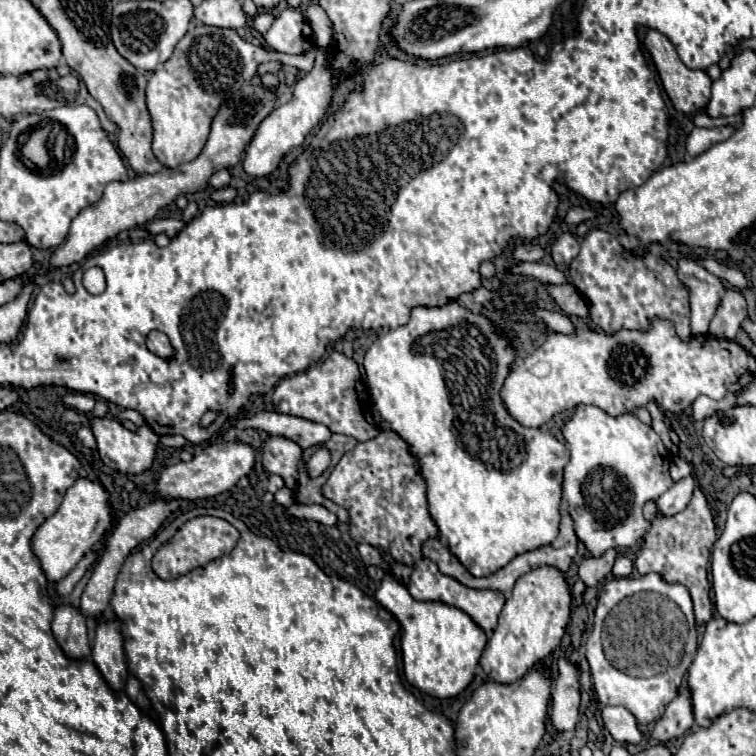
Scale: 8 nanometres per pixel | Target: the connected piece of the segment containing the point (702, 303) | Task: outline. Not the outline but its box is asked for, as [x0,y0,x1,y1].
[677,259,725,335]

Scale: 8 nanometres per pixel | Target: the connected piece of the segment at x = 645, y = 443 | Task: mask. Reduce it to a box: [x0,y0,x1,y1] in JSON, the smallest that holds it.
[563,405,673,557]

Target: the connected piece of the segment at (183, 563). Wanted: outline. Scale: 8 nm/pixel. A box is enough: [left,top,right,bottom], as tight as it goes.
[151,517,239,581]

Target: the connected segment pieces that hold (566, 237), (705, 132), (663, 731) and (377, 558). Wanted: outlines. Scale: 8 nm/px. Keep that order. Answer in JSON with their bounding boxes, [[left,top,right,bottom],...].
[[551,231,579,265],[687,125,735,157],[653,689,693,741],[357,544,389,573]]

